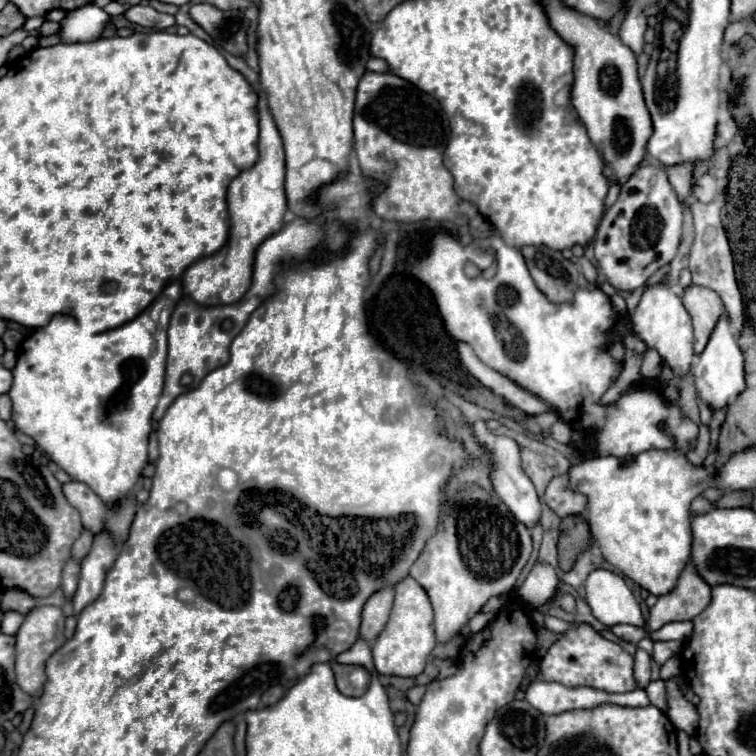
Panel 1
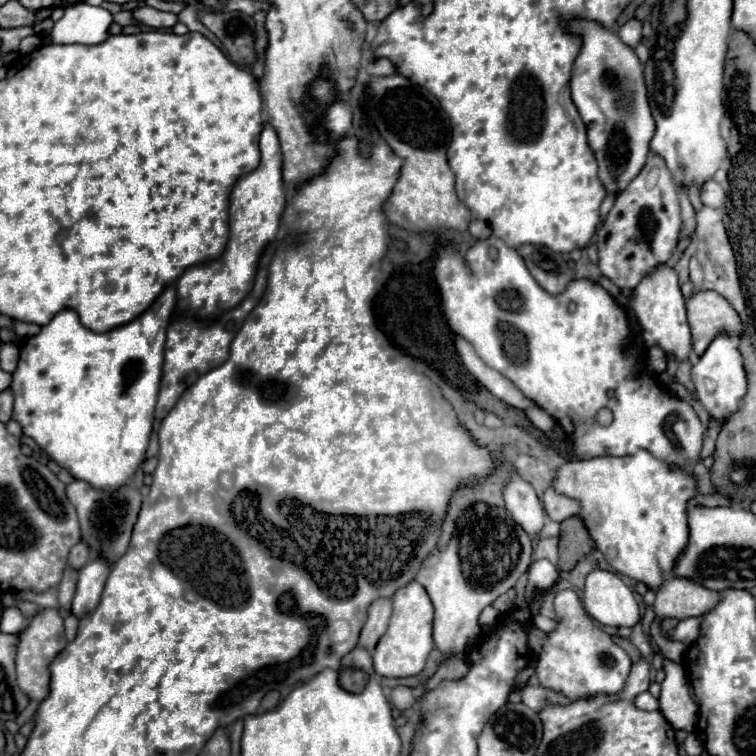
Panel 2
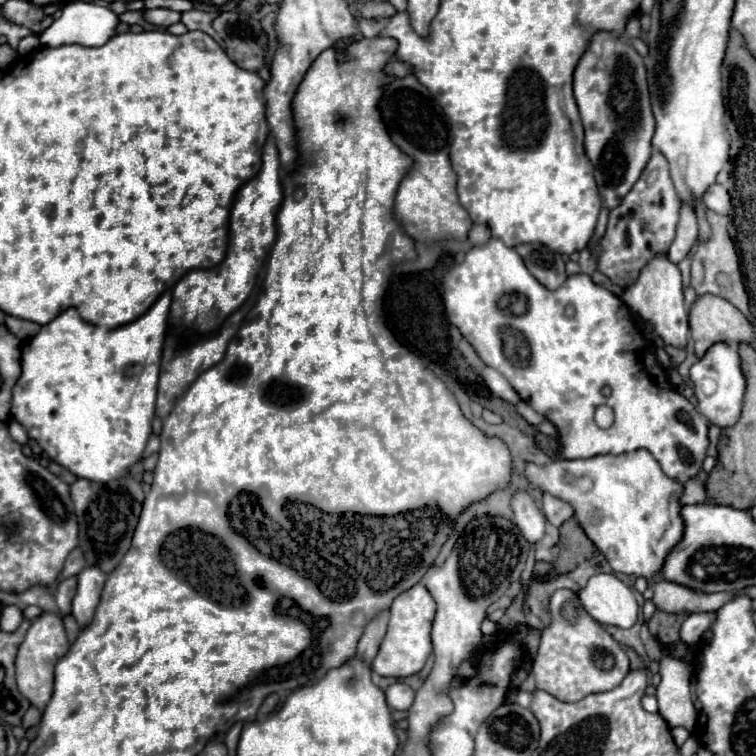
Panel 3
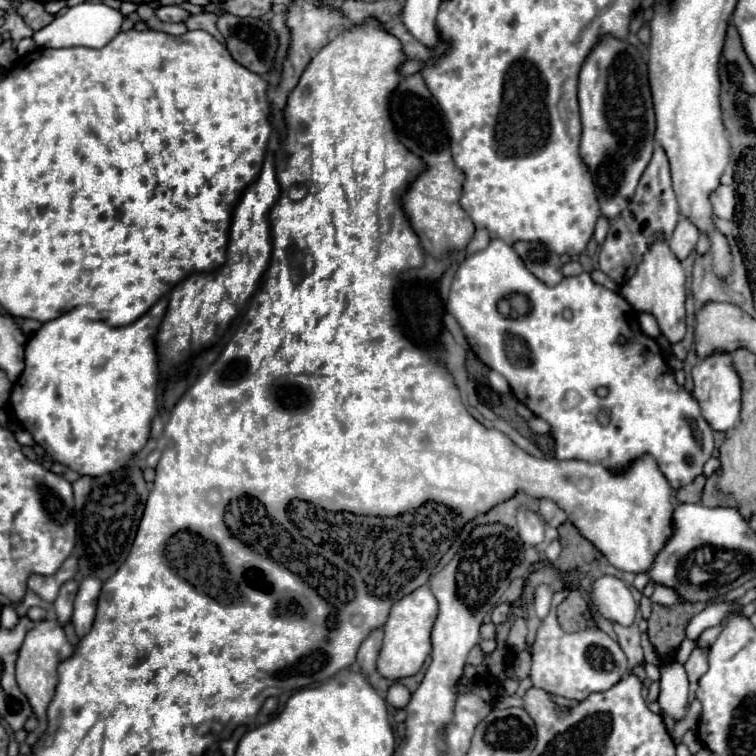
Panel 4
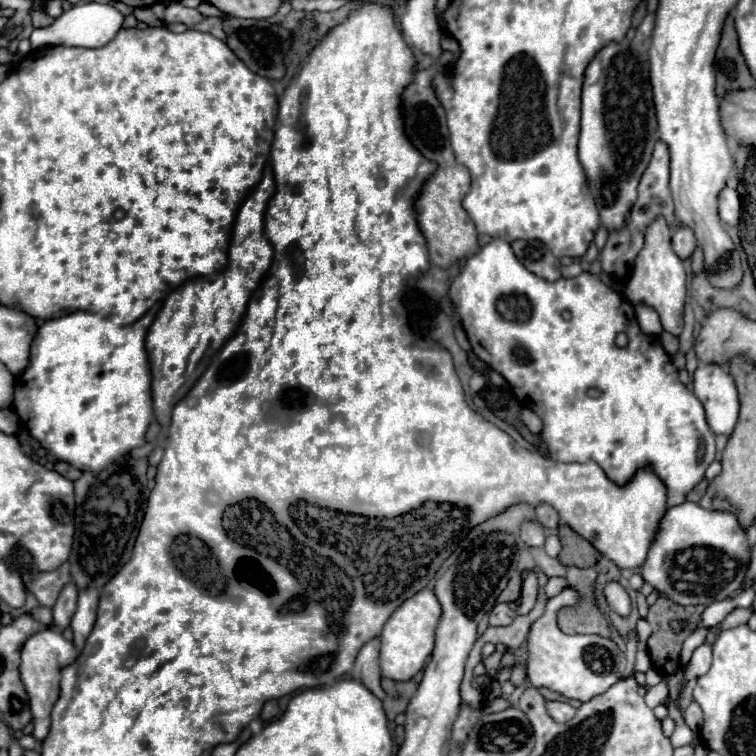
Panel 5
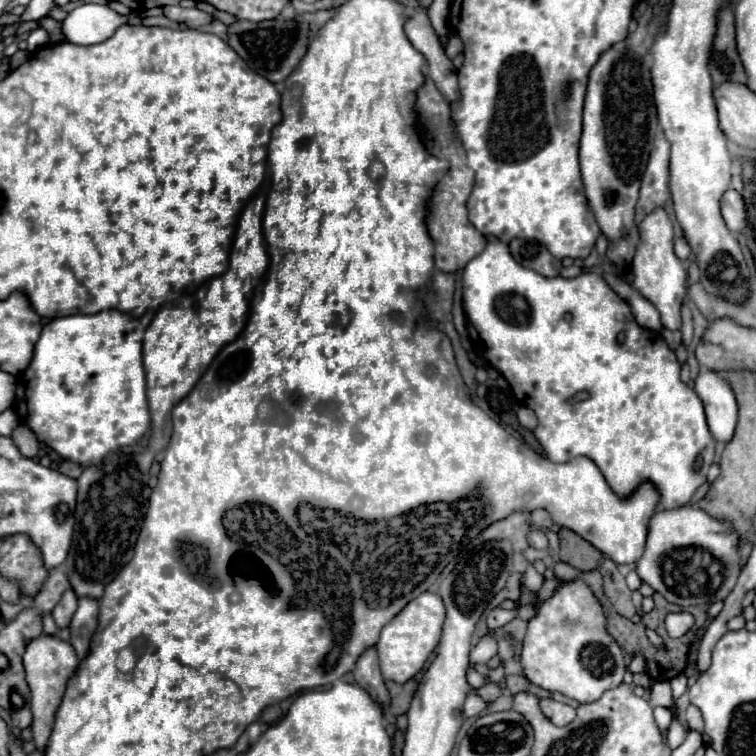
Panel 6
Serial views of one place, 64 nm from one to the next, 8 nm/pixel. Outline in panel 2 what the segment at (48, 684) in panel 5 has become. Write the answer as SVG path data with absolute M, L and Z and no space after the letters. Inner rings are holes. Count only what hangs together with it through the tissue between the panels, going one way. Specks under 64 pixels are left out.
M44 608L38 614L34 614L28 620L28 626L18 634L18 654L16 654L16 676L18 676L18 686L20 690L30 698L30 700L44 700L48 694L48 684L50 684L50 662L52 658L64 650L66 636L64 636L64 620L60 610L56 608Z

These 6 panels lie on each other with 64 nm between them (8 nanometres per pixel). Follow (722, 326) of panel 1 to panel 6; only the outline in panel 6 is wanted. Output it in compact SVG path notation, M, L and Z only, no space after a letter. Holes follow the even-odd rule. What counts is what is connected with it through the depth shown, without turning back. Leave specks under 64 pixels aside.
M702 368L698 378L694 380L694 390L704 404L706 420L710 432L716 440L728 442L734 436L738 404L734 400L734 392L726 380L708 368Z

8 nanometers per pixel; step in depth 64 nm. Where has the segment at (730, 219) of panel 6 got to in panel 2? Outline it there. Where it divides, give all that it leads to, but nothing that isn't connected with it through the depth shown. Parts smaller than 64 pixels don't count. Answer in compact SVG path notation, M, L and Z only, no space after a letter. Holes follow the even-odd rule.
M708 180L702 184L702 190L700 190L700 198L702 198L702 204L706 206L712 206L712 208L718 208L724 204L726 200L726 192L722 190L722 186L714 180Z

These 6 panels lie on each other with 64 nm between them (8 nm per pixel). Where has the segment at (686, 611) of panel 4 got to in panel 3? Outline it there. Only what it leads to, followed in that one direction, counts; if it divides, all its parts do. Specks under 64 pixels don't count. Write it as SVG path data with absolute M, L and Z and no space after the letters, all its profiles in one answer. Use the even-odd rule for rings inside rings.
M656 610L656 614L648 622L648 628L650 628L652 634L658 636L660 642L674 644L680 638L678 636L678 630L680 630L680 624L684 622L686 616L688 614L666 614L666 612Z

